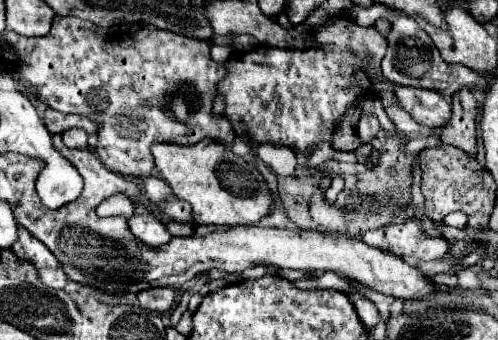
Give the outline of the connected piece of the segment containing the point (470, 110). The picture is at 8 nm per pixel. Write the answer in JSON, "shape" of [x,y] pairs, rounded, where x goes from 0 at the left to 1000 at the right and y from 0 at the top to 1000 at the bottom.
{"shape":[[[922,262],[922,274],[906,285],[906,326],[906,350],[898,356],[898,368],[890,368],[890,379],[873,379],[873,397],[886,409],[886,421],[902,421],[942,456],[954,456],[958,279],[950,268]]]}

